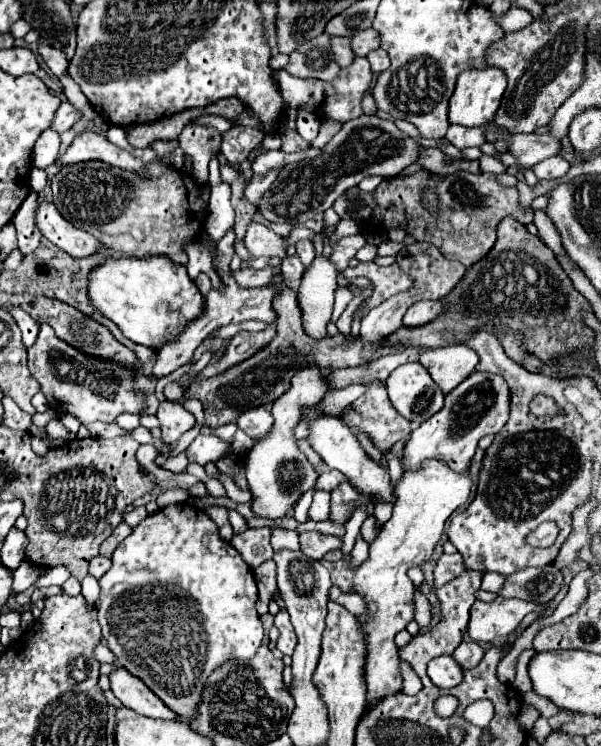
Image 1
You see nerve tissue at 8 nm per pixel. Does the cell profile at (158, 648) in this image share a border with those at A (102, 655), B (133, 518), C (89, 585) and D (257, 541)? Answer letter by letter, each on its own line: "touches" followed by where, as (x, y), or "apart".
A: touches (111, 651)
B: touches (141, 521)
C: touches (99, 594)
D: touches (241, 555)

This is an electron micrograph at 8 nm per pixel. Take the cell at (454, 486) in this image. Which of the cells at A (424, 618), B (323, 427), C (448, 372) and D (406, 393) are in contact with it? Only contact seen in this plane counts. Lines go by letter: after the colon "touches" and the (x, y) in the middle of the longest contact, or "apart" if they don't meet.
A: touches (414, 604)
B: touches (394, 493)
C: apart
D: apart

